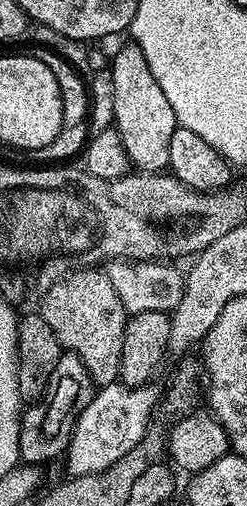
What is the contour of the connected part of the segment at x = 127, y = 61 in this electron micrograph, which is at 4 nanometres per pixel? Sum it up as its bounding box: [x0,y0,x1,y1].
[111,44,178,172]

